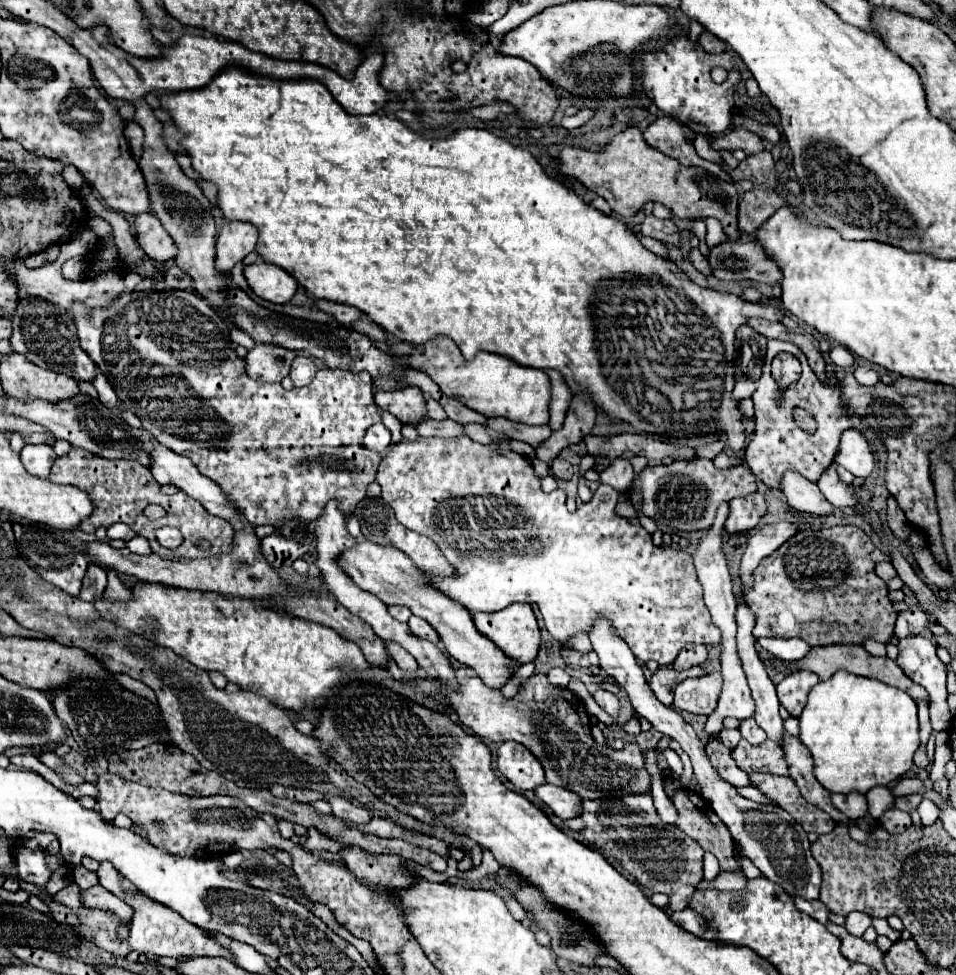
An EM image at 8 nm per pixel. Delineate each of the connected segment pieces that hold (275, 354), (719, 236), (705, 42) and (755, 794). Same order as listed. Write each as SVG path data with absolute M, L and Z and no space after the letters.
M256 345L246 355L248 375L266 383L282 381L284 377L288 377L296 355L296 351L278 345Z
M712 217L705 219L706 225L708 225L708 233L706 233L706 245L712 249L714 246L727 240L727 236L724 233L720 222Z
M704 31L698 41L708 53L724 53L726 51L726 43L722 39L718 39L716 35L712 35L710 31Z
M748 785L748 787L736 787L736 791L740 793L740 795L744 795L746 799L752 799L752 801L758 801L758 803L770 803L770 799L766 797L766 795L762 795L756 787L752 787L752 785Z

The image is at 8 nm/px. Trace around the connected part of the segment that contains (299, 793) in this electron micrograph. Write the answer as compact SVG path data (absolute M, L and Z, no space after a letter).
M284 787L284 797L292 799L292 801L302 801L302 803L314 803L314 801L324 799L322 793L308 791L308 789L292 789L292 787Z

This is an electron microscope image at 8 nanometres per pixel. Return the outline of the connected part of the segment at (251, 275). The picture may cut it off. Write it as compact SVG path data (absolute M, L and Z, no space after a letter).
M266 261L244 267L244 277L250 289L258 297L270 303L280 303L280 305L288 303L298 287L292 275L288 275L282 267L266 263Z

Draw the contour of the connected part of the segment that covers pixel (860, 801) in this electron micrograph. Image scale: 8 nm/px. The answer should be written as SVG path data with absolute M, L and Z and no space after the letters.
M834 793L832 801L834 801L834 807L838 807L850 821L856 821L868 813L866 797L860 793L848 793L848 795Z

